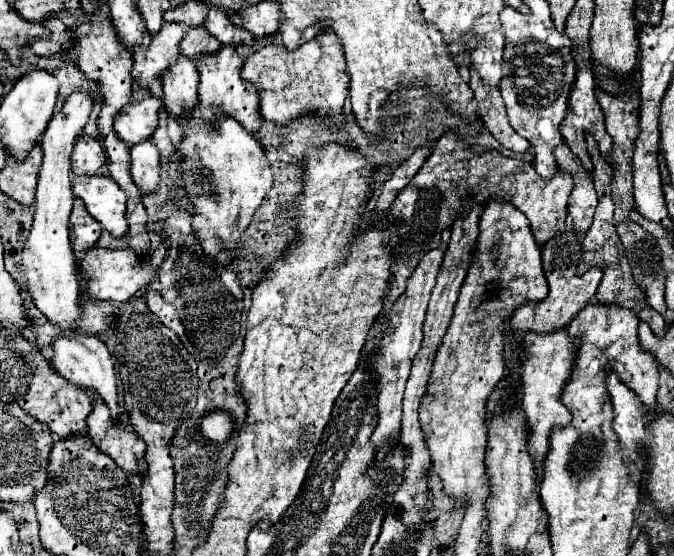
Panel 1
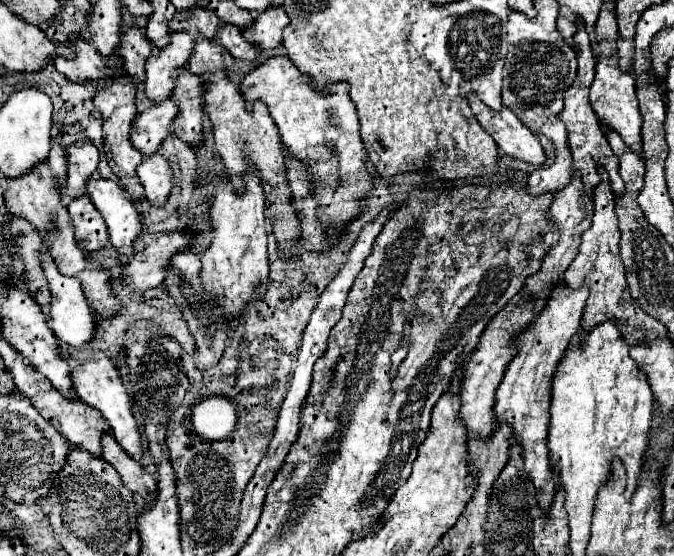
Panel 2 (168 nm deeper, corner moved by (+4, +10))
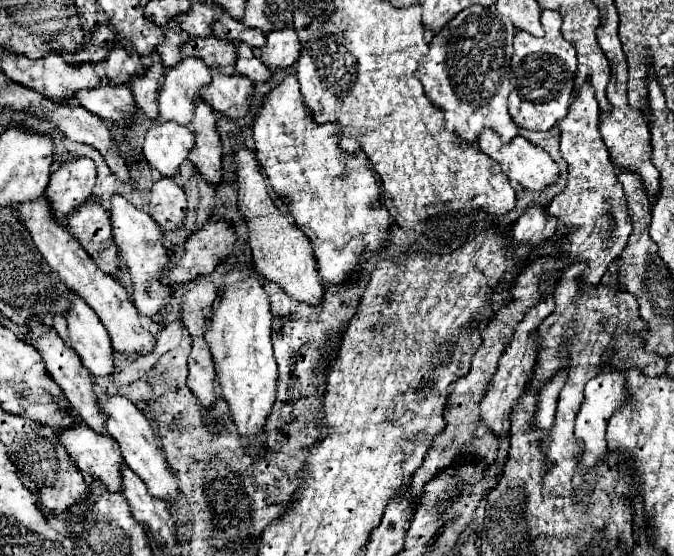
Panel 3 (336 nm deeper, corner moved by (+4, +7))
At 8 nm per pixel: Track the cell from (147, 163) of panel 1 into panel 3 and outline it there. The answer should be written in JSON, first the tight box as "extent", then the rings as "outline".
{"extent":[148,179,188,231],"outline":[[[160,179],[154,183],[148,213],[164,231],[174,231],[174,229],[182,227],[182,223],[188,215],[186,195],[176,185],[174,179]]]}

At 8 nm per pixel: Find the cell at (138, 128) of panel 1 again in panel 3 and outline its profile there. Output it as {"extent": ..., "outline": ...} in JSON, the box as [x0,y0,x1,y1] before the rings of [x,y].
{"extent":[142,121,194,177],"outline":[[[156,121],[146,133],[142,153],[150,167],[160,171],[164,177],[176,177],[180,163],[188,157],[192,147],[194,135],[188,127]]]}

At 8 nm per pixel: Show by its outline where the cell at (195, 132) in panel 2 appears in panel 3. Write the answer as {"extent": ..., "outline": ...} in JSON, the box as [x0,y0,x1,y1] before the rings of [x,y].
{"extent":[188,101,222,187],"outline":[[[198,101],[194,123],[190,127],[196,133],[196,145],[188,159],[206,179],[206,183],[216,187],[222,181],[222,143],[216,131],[214,113],[204,101]]]}

